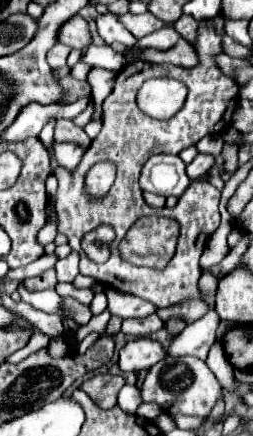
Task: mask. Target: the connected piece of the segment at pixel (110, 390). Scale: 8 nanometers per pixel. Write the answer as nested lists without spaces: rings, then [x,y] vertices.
[[[97,373],[91,379],[81,383],[81,389],[93,399],[95,405],[101,409],[111,409],[117,405],[117,393],[125,385],[125,379],[121,375],[111,373]]]

